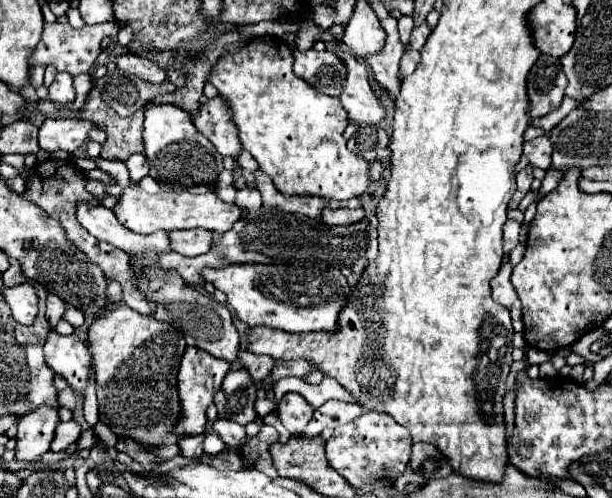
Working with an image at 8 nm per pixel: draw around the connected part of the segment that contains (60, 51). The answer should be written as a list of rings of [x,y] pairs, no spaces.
[[[59,21],[45,23],[41,41],[37,43],[37,47],[29,57],[29,65],[41,65],[41,67],[53,65],[57,71],[65,71],[73,77],[81,73],[89,73],[101,53],[101,41],[106,37],[115,39],[120,29],[121,25],[117,25],[117,21],[85,25],[83,29],[75,29],[69,23],[59,23]]]

